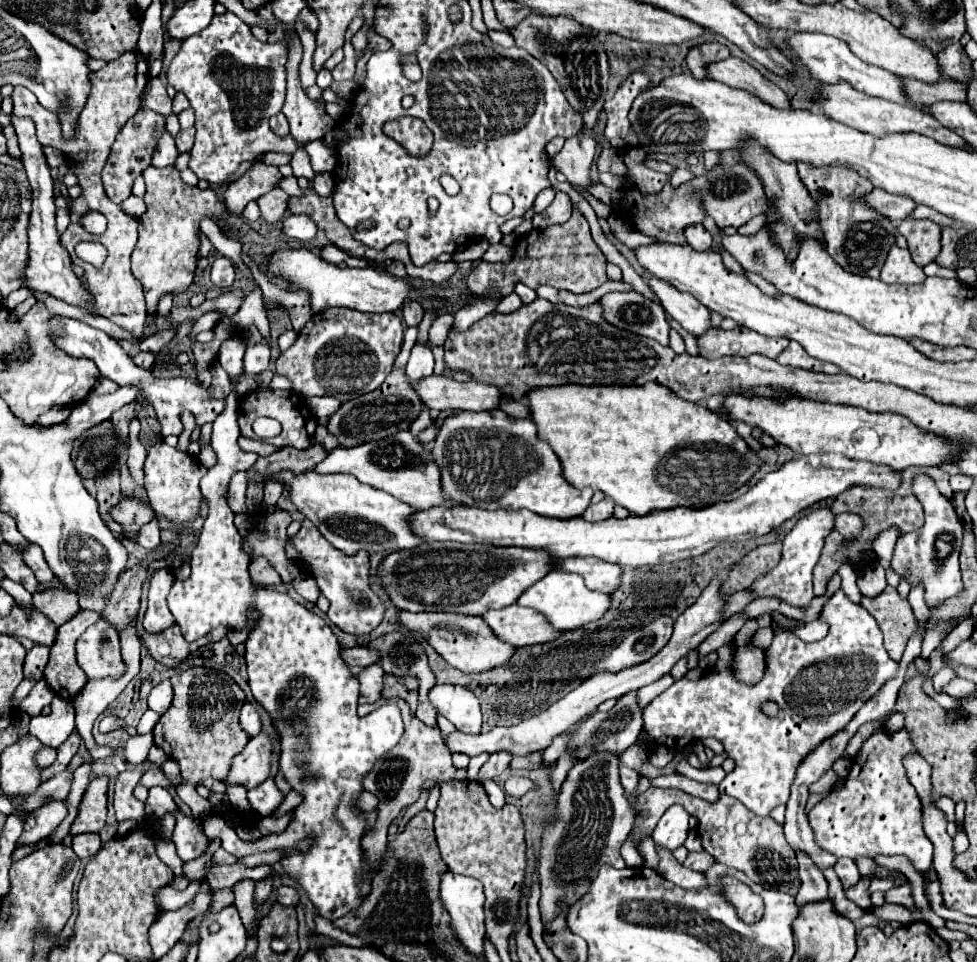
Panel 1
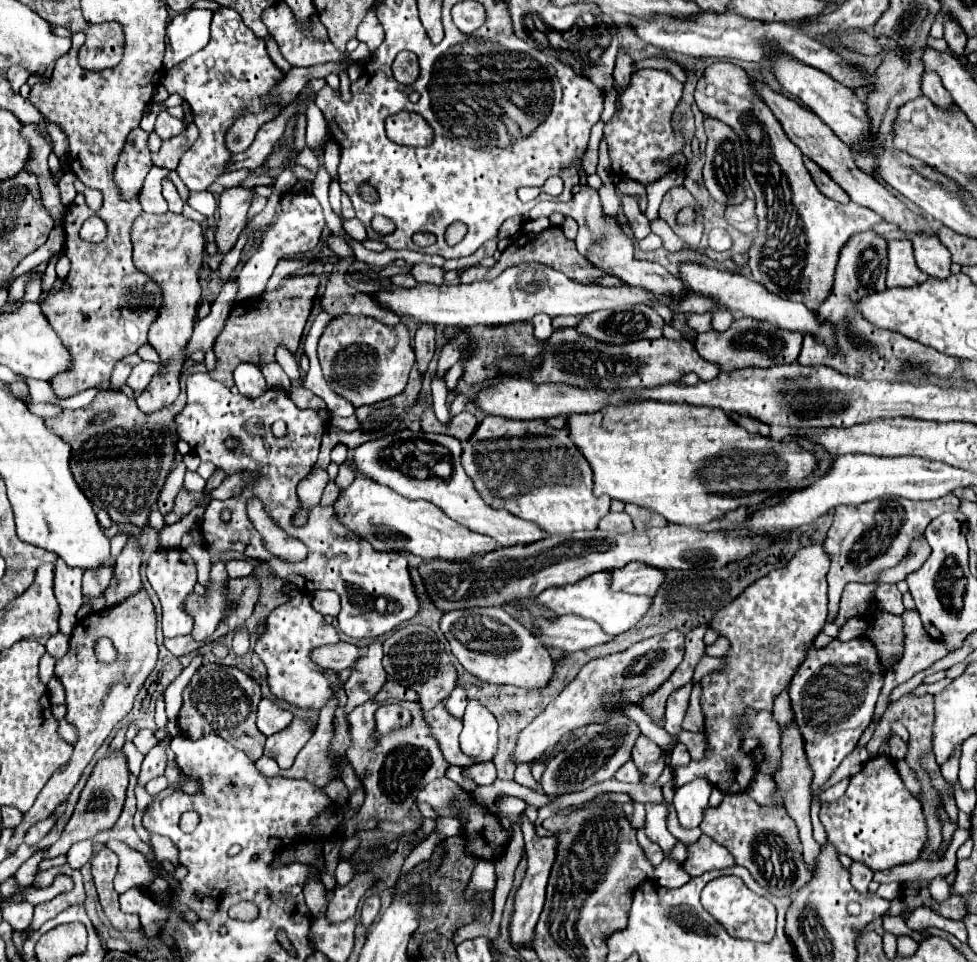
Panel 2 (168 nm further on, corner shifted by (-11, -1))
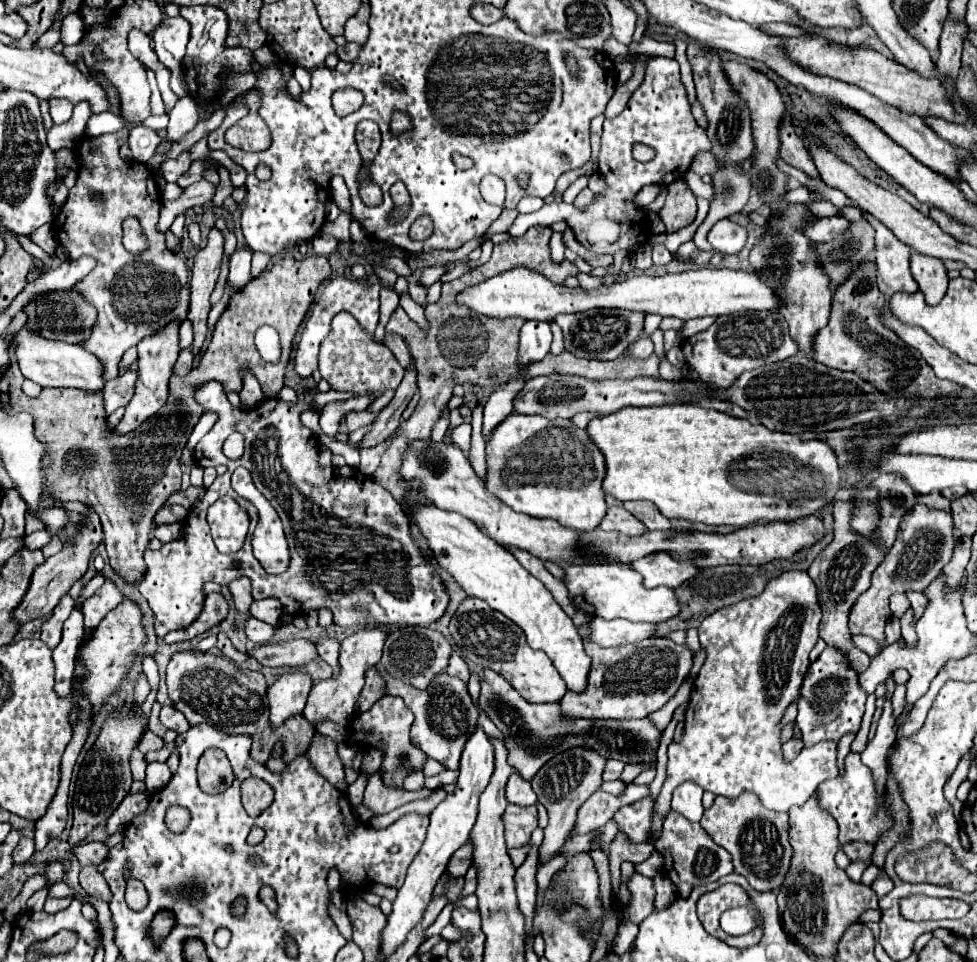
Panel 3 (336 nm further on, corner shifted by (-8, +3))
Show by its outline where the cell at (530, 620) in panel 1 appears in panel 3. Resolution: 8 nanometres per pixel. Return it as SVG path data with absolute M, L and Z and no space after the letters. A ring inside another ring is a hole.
M590 618L588 622L590 630L590 642L600 646L622 646L628 642L640 642L644 638L650 638L656 630L654 624L646 622L628 622L628 620L602 620L602 618Z

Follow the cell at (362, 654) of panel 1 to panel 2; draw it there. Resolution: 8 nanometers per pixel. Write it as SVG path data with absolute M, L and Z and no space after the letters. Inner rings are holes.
M337 642L337 644L315 648L311 652L311 660L325 670L339 672L345 668L351 668L351 664L355 664L355 660L359 658L359 652L361 650L349 642Z

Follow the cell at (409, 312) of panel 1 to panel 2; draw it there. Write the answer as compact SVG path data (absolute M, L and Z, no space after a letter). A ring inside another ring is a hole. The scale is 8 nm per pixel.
M421 326L417 330L413 350L415 350L417 370L421 372L421 378L423 378L425 372L427 372L427 366L429 366L433 354L435 354L435 330L431 326Z

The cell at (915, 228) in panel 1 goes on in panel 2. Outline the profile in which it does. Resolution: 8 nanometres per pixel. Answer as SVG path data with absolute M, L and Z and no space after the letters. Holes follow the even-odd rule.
M911 236L915 262L931 278L945 280L951 276L951 254L937 236Z

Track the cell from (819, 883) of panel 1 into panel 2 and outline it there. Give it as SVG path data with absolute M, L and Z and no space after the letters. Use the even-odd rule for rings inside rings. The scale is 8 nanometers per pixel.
M781 692L775 700L775 720L781 726L781 768L775 774L775 782L777 788L783 790L783 794L787 794L787 812L789 816L795 820L797 828L799 828L799 838L803 842L803 858L809 866L815 864L815 858L819 854L819 844L813 840L811 836L811 820L809 820L809 804L811 804L811 768L807 764L807 756L805 756L805 748L803 748L803 736L793 720L793 710L791 710L791 700L787 692Z

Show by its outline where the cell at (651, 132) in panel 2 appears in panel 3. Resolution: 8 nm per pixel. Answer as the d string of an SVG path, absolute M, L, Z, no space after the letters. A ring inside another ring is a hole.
M666 57L650 58L642 84L630 96L626 108L616 118L604 120L602 132L602 150L600 150L600 174L604 176L608 188L598 196L598 202L580 212L573 204L565 202L544 204L539 210L519 214L508 234L518 237L532 226L550 227L554 222L566 221L574 230L576 238L596 254L614 254L616 250L628 248L634 252L640 244L646 242L646 214L634 204L636 192L646 184L668 186L676 180L676 170L682 166L682 176L686 174L692 156L698 150L710 150L710 140L706 132L696 124L686 90L680 82L680 66L676 60ZM642 142L656 150L652 162L636 162L632 158L632 144Z

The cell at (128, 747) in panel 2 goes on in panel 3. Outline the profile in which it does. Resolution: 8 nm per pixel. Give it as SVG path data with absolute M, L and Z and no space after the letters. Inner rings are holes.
M134 749L131 753L130 768L133 780L144 781L147 763L144 754L142 754L138 749Z

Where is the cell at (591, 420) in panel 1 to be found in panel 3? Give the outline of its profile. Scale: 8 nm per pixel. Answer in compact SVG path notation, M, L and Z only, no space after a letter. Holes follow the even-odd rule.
M672 404L672 406L648 406L648 408L622 408L620 412L614 412L612 416L600 416L588 422L586 432L590 440L600 448L604 460L606 460L606 476L604 476L604 492L612 494L616 500L650 500L656 504L656 508L666 516L666 518L682 518L688 522L704 522L704 524L730 524L730 526L750 526L754 522L766 520L766 522L776 522L776 520L796 520L800 516L810 516L816 510L820 510L824 504L832 502L836 492L840 490L840 470L836 456L828 444L822 440L800 440L798 436L788 436L782 432L772 432L764 424L752 424L744 418L734 418L718 410L706 410L698 404ZM822 498L822 504L806 504L806 500L818 500Z

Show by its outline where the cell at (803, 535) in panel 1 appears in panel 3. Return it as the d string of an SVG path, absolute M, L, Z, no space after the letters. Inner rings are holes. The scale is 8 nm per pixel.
M792 570L792 572L782 572L780 576L776 576L774 580L770 580L764 588L764 592L760 596L754 596L754 598L748 598L748 600L742 600L738 604L732 604L732 606L726 606L726 608L720 608L716 610L714 614L706 616L704 622L700 624L698 628L698 634L700 634L700 644L702 648L706 650L706 662L704 666L700 668L696 680L694 680L694 688L692 688L692 694L690 694L690 704L686 708L686 728L684 728L684 738L682 742L678 742L676 746L668 746L668 764L666 764L666 782L658 794L658 798L654 800L654 808L652 808L652 814L660 814L662 818L668 816L670 812L670 796L674 792L676 786L680 786L682 782L696 782L700 784L704 790L710 790L714 794L722 794L726 798L736 798L740 796L742 792L754 792L760 802L770 808L770 810L778 810L778 812L788 812L790 806L802 806L816 790L816 786L828 778L836 778L838 776L838 766L836 766L836 742L834 741L822 741L815 744L812 747L804 748L801 753L793 762L784 762L782 758L782 748L780 748L780 718L784 714L784 710L790 706L790 702L794 698L800 696L798 688L802 684L802 678L810 666L810 660L808 660L808 654L810 650L814 648L814 644L818 642L818 626L820 626L820 620L822 620L822 612L820 612L820 602L818 602L818 592L816 592L816 584L812 584L812 578L808 576L808 572L798 572L798 570Z

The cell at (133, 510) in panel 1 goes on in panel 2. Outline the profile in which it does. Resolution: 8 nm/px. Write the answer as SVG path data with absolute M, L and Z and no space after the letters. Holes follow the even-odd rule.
M129 538L127 546L123 548L123 552L119 554L117 564L115 564L115 584L109 586L107 594L105 594L107 608L111 608L139 592L139 588L141 588L139 566L141 566L143 556L145 556L143 550L139 550L135 546L135 538Z

